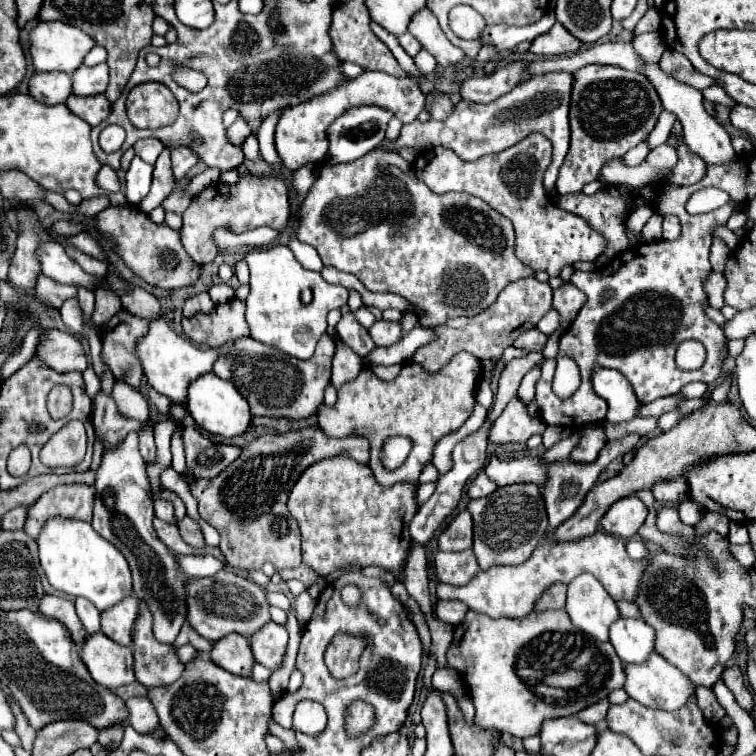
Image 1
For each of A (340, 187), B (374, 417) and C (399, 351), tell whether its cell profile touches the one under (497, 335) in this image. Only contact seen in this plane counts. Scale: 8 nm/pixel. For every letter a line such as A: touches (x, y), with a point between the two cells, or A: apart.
A: touches (487, 308)
B: touches (448, 363)
C: touches (424, 344)

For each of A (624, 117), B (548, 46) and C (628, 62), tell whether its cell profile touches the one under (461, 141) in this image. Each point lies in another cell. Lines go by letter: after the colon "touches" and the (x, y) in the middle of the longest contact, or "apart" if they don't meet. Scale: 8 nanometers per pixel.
A: touches (570, 133)
B: apart
C: touches (551, 71)

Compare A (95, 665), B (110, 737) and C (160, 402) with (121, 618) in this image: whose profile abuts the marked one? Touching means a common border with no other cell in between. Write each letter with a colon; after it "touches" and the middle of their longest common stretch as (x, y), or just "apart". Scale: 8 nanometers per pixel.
A: touches (113, 639)
B: apart
C: apart

